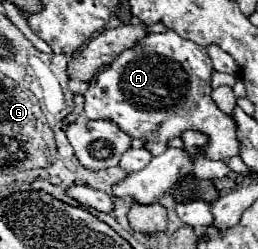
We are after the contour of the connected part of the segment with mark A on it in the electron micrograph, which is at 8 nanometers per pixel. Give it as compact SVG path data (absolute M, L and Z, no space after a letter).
M175 31L149 33L135 47L123 51L111 63L107 71L101 71L97 75L95 85L91 85L85 93L85 115L89 119L111 119L133 139L137 137L147 139L145 147L153 155L163 153L167 149L167 141L173 137L179 137L185 129L197 129L209 135L209 147L205 155L209 159L229 161L233 155L239 155L239 143L235 137L235 121L227 117L225 113L221 113L211 101L209 97L211 95L211 87L209 87L211 73L213 73L213 67L211 67L211 59L205 47L199 47L193 41L179 37Z

